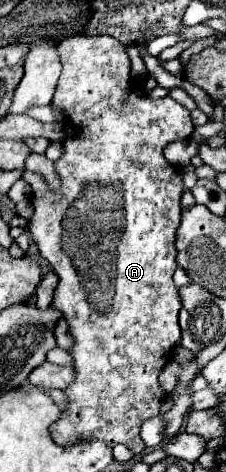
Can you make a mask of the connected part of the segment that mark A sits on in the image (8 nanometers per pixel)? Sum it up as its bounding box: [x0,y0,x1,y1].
[22,33,194,455]

